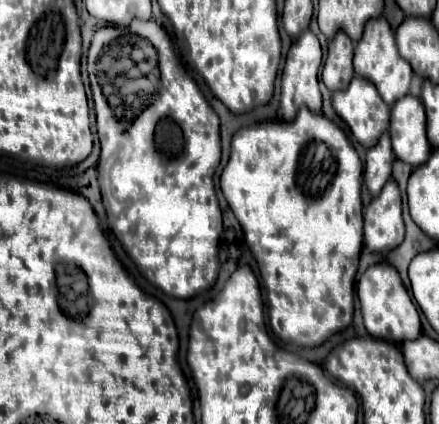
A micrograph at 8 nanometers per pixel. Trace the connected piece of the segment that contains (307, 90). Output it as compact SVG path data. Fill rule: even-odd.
M307 29L303 35L291 45L285 67L283 67L283 81L281 81L281 113L285 121L295 119L299 107L307 105L311 111L321 111L321 91L319 91L319 65L321 65L321 45L319 39Z

